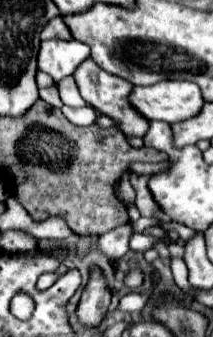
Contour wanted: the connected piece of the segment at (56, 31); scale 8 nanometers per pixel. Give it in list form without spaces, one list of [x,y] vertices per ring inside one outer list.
[[[58,16],[54,20],[50,20],[44,30],[42,30],[42,40],[52,40],[52,38],[60,38],[60,40],[72,40],[72,34],[68,30],[68,26],[64,24],[64,20]]]

